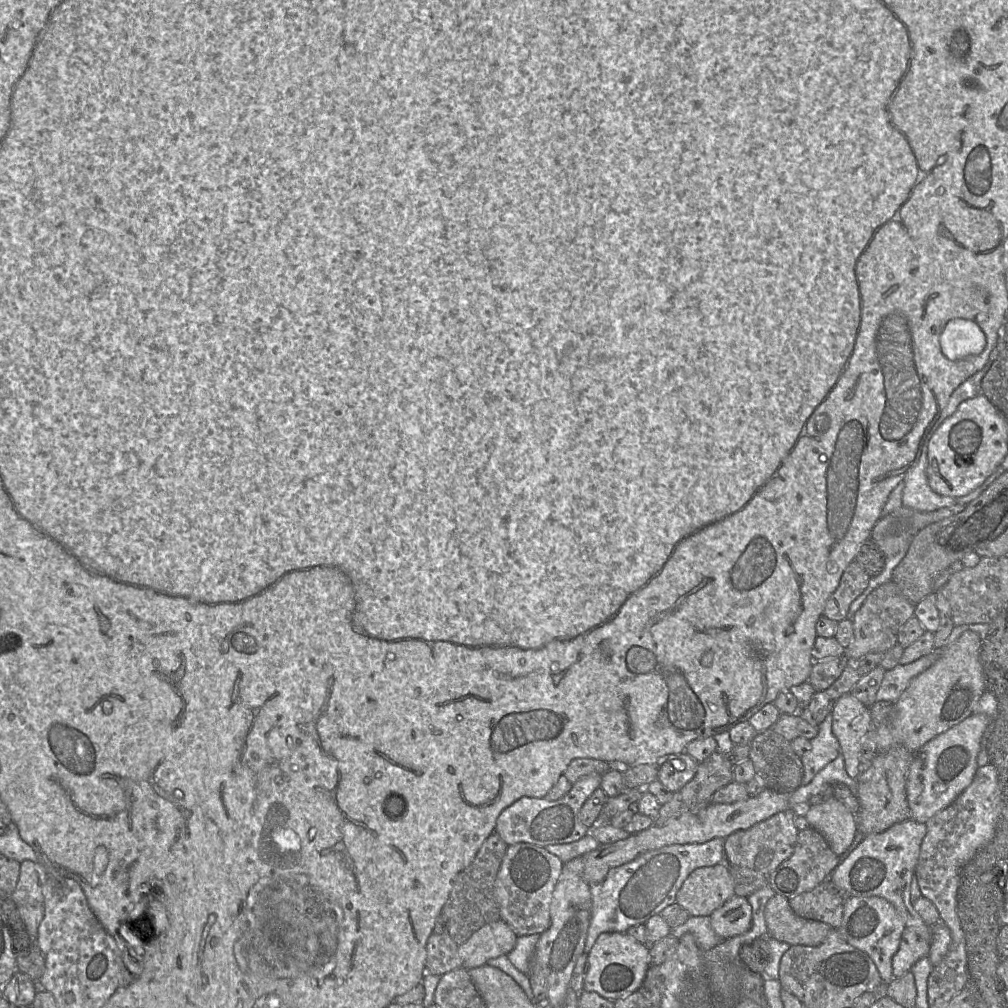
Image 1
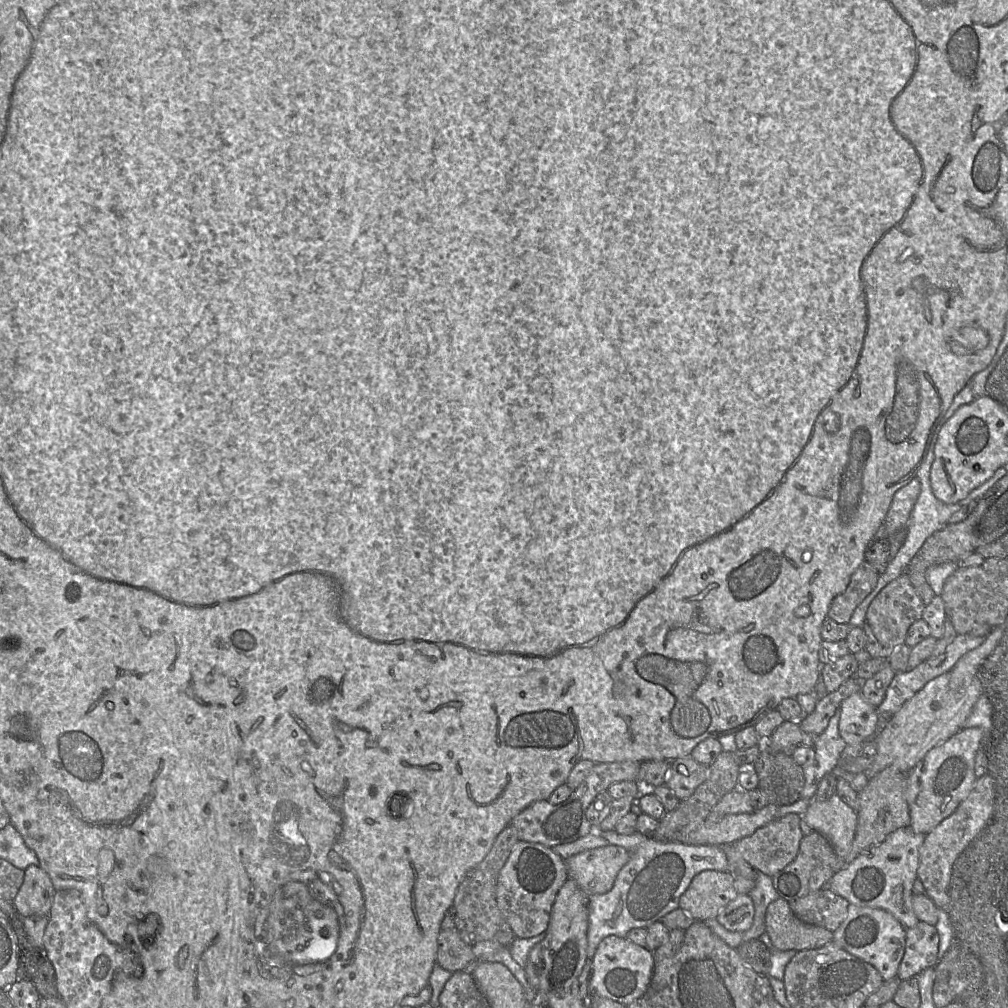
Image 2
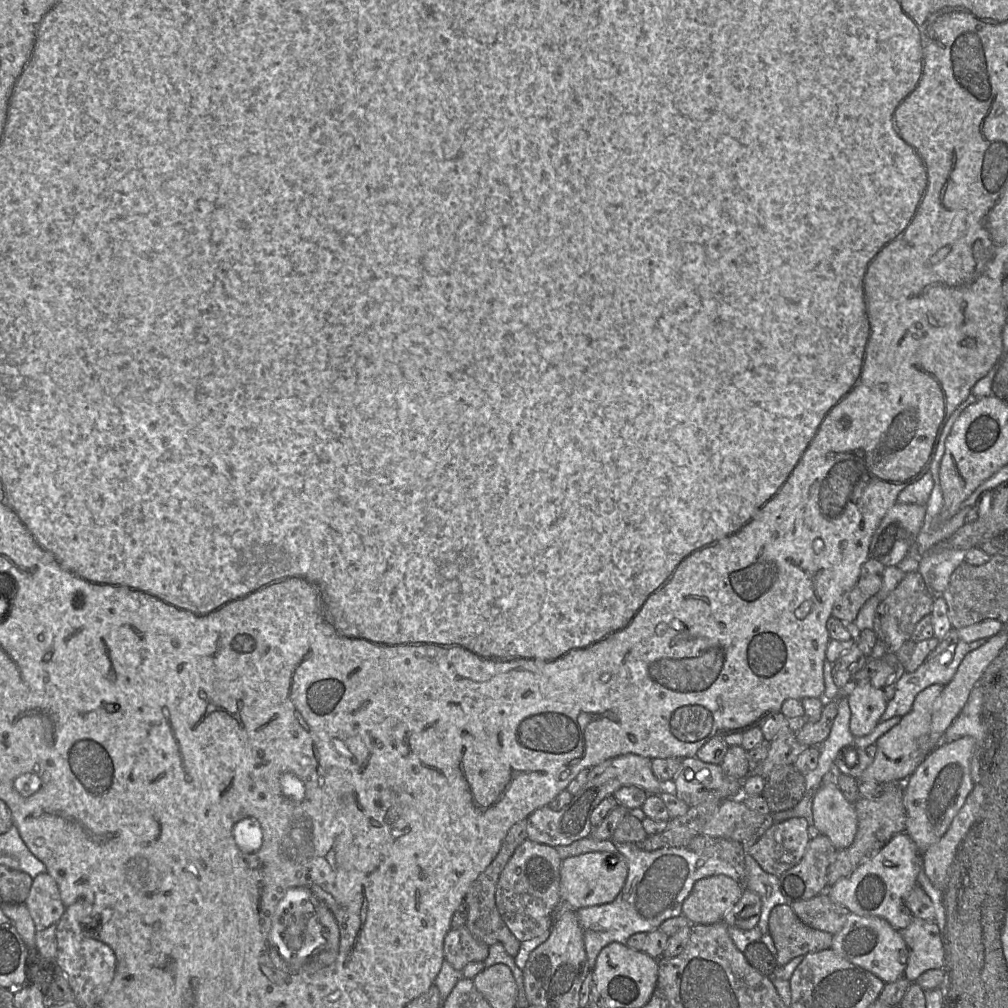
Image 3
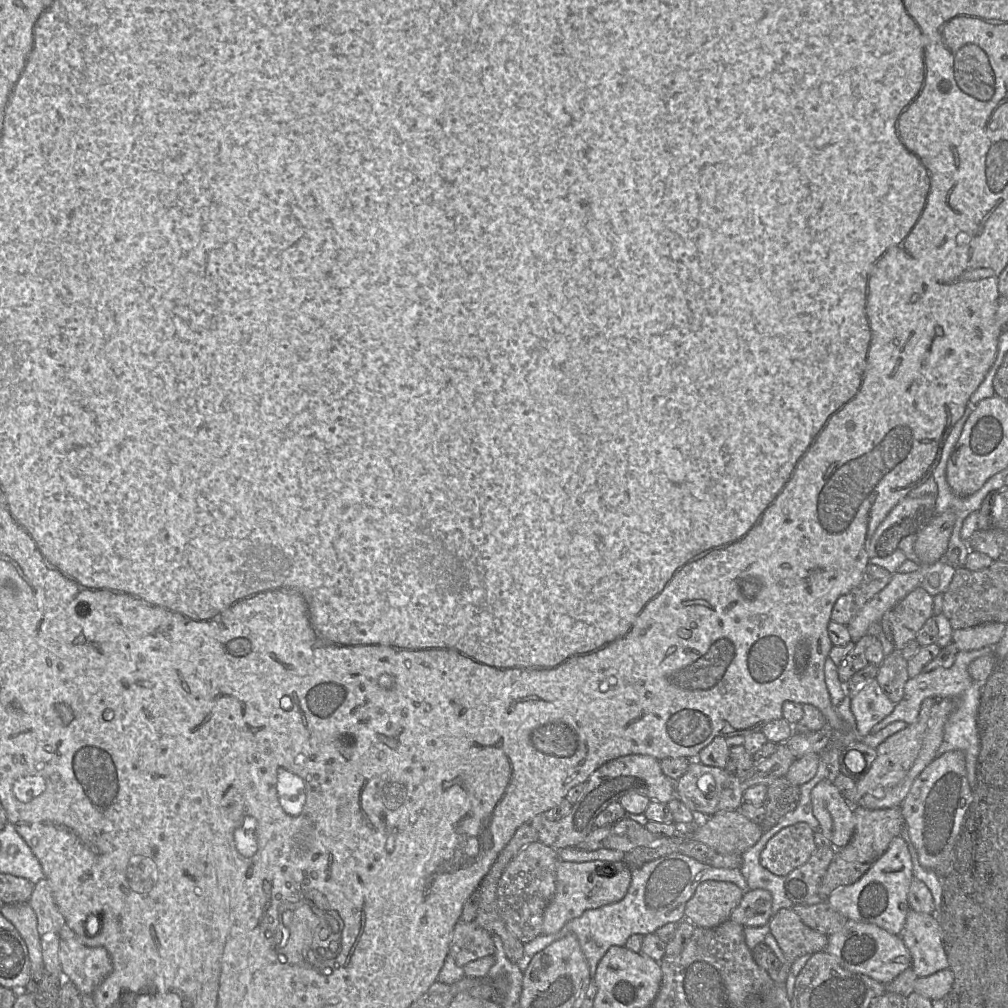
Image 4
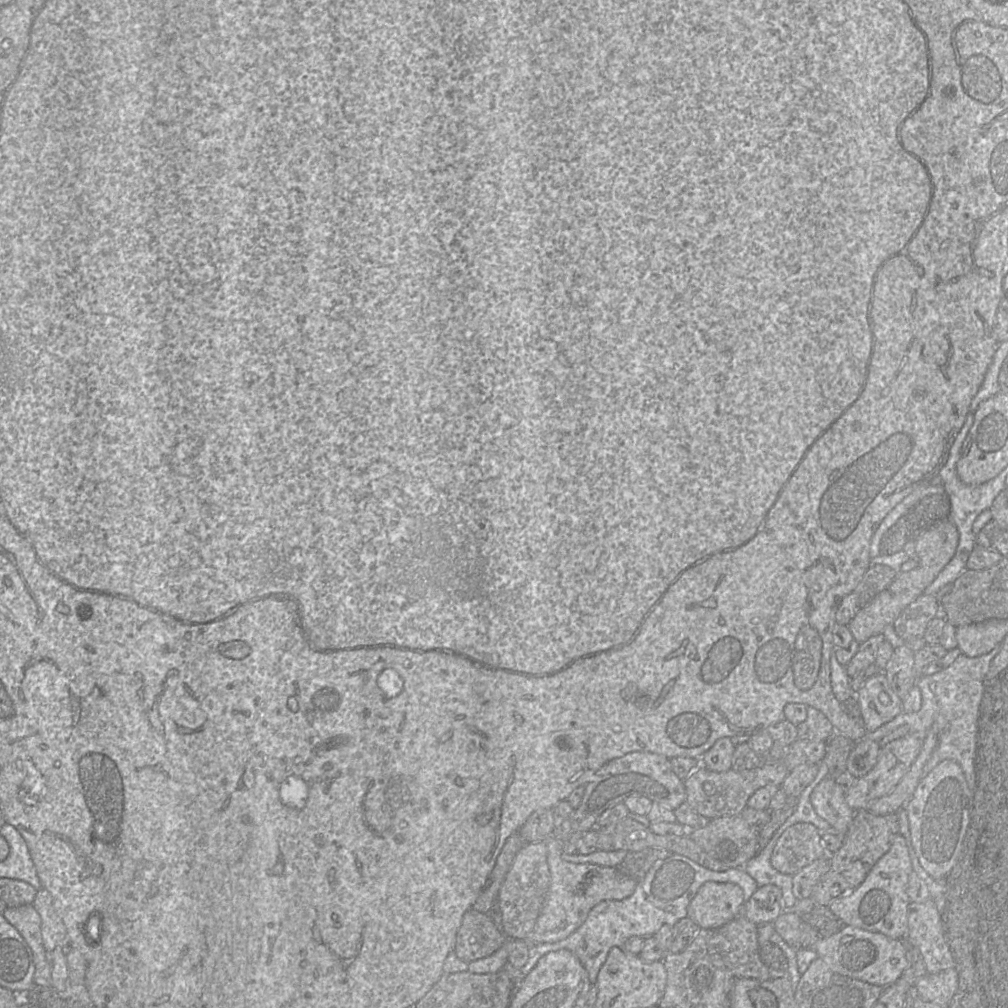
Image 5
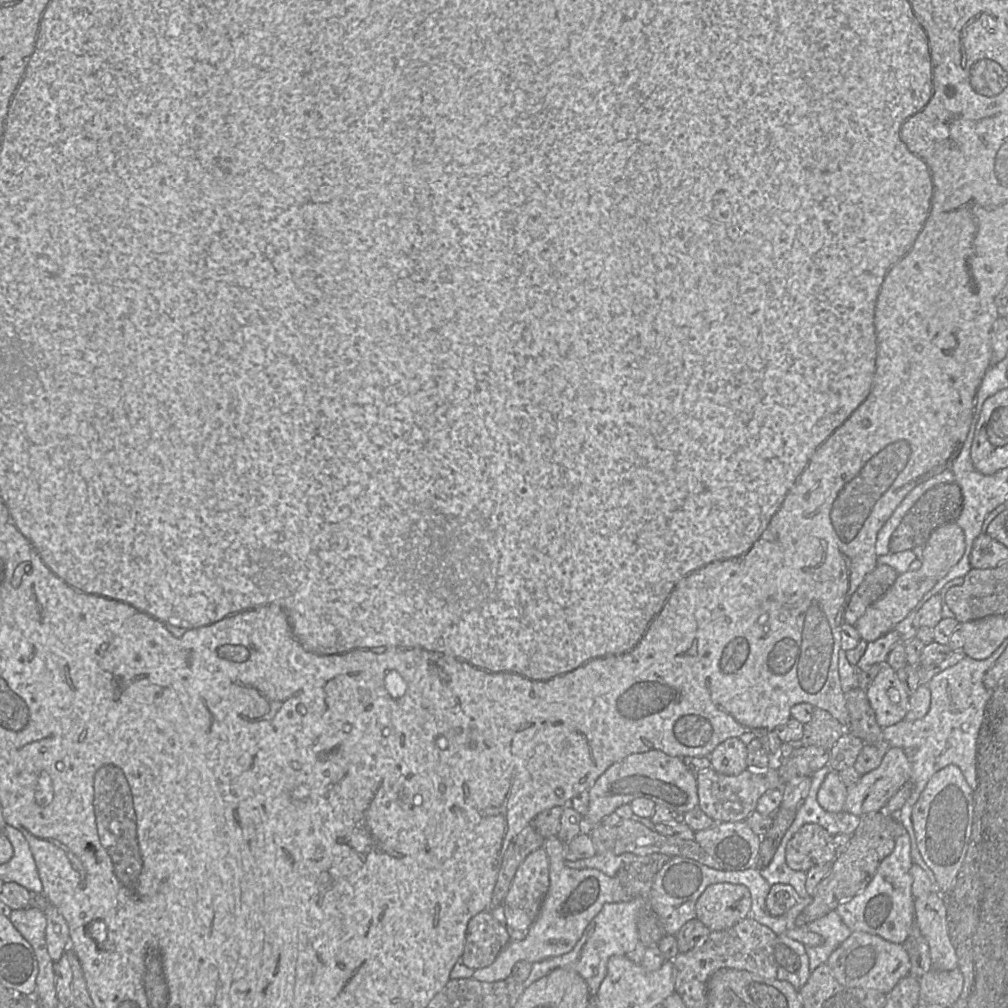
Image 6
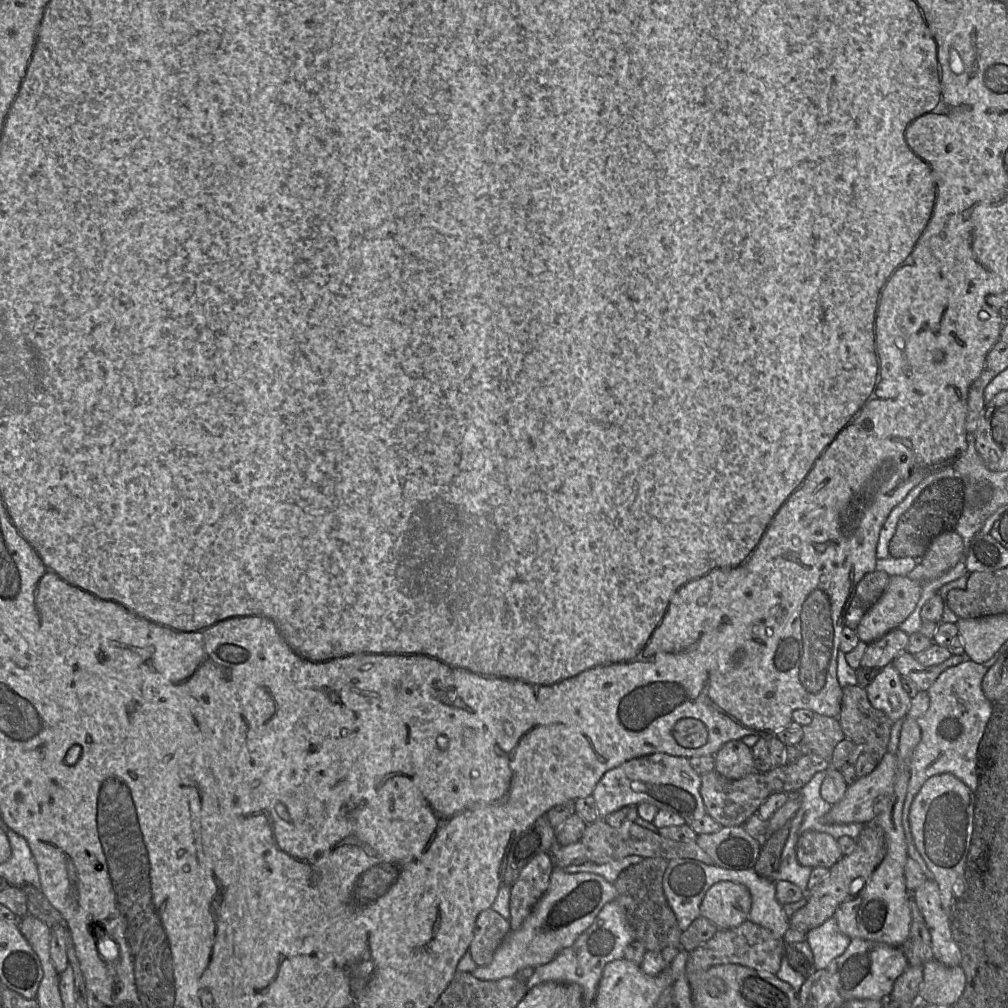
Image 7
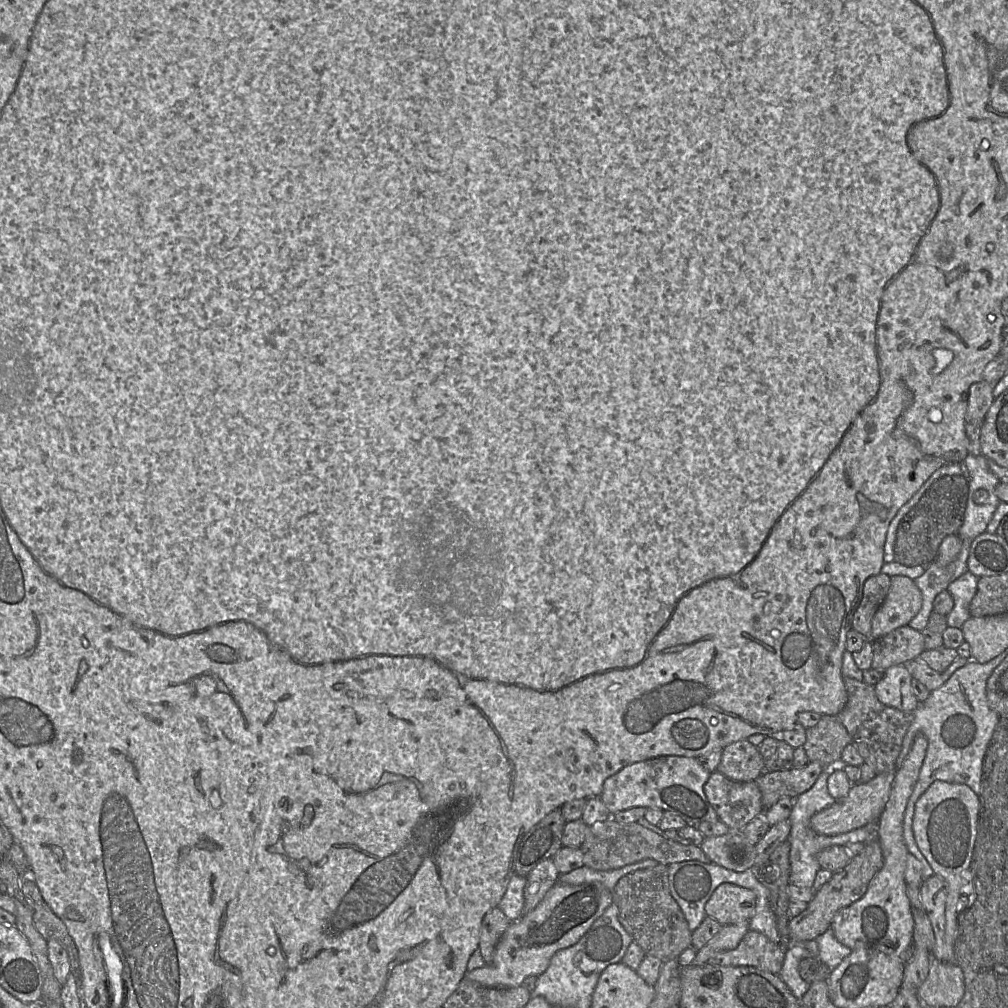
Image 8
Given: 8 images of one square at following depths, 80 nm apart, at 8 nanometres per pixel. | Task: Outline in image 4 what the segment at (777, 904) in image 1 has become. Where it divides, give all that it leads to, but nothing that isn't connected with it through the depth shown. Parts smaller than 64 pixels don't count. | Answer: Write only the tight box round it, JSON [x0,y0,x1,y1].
[768,908,828,983]

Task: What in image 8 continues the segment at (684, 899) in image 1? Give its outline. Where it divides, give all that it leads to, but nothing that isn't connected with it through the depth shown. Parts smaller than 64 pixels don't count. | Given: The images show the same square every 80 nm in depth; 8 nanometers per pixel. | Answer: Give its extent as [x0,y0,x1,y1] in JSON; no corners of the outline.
[705,883,756,926]

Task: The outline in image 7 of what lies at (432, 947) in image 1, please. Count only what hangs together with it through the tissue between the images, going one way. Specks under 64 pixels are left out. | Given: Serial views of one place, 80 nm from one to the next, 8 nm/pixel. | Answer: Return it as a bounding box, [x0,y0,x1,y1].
[468,908,510,966]

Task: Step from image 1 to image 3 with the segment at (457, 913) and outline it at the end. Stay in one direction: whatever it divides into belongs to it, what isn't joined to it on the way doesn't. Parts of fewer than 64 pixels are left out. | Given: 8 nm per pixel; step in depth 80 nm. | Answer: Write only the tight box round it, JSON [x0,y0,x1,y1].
[463,819,527,958]

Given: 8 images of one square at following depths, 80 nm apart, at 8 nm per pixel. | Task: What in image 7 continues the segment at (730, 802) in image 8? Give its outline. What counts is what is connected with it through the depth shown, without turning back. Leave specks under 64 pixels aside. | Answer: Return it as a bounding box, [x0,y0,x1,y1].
[700,770,771,827]

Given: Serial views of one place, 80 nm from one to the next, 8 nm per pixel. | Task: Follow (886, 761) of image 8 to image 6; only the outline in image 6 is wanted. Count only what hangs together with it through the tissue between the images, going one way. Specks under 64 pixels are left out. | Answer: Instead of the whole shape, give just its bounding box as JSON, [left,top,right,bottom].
[844,688,885,744]

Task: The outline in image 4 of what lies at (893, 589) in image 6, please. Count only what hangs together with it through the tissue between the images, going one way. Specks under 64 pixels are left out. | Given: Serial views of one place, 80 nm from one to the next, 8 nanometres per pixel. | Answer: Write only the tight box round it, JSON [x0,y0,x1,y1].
[847,510,955,641]

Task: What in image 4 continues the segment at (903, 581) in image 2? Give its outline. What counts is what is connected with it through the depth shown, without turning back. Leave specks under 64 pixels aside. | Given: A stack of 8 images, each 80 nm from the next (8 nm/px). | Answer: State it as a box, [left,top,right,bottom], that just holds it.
[882,586,934,650]

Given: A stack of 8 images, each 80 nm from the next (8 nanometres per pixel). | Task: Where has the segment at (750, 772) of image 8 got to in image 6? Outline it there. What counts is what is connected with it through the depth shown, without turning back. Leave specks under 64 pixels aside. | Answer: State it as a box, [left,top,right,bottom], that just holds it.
[710,737,747,775]

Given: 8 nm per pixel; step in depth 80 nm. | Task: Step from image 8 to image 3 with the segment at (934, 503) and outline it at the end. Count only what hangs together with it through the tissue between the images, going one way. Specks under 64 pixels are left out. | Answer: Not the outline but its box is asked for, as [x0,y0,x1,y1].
[869,502,926,559]

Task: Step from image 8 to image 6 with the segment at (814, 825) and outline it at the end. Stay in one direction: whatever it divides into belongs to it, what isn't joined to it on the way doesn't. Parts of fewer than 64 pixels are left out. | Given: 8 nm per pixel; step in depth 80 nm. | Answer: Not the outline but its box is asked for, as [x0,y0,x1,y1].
[843,747,911,817]

